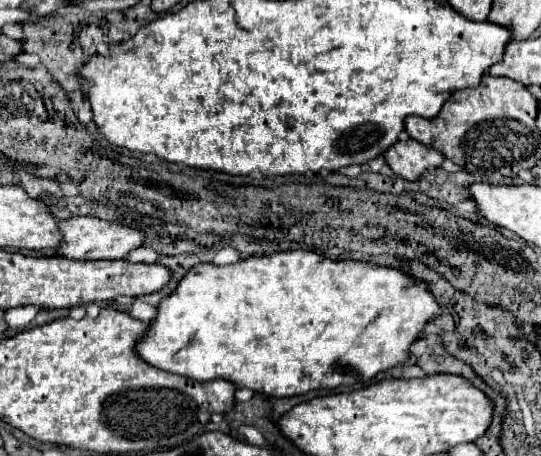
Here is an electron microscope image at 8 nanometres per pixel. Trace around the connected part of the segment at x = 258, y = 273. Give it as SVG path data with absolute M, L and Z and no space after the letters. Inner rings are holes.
M280 251L272 255L246 257L234 265L214 265L214 263L194 265L182 277L176 291L172 291L168 297L164 297L158 303L156 317L148 323L148 331L138 339L134 349L142 361L162 371L184 375L196 381L226 379L240 389L246 387L246 389L252 389L256 393L264 393L270 397L294 397L312 389L336 389L340 385L370 383L370 379L376 373L386 371L398 363L404 363L410 357L408 347L418 339L422 327L438 315L440 315L440 307L436 305L436 301L432 301L432 293L424 289L422 281L404 277L404 273L400 273L398 269L390 269L390 267L374 265L374 263L362 263L362 261L332 261L326 255L320 255L316 251Z

